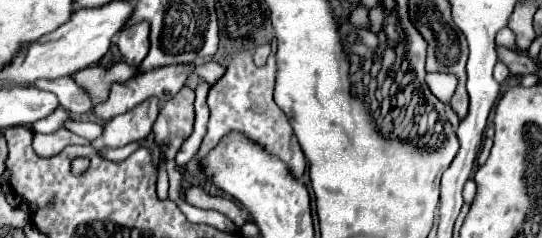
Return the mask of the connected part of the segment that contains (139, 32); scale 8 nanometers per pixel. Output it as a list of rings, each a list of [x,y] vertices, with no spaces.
[[[137,22],[135,26],[123,30],[117,38],[117,46],[127,64],[139,66],[149,52],[149,22]]]

